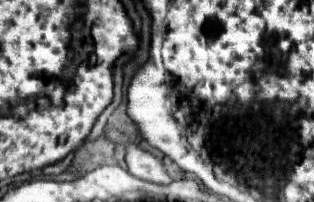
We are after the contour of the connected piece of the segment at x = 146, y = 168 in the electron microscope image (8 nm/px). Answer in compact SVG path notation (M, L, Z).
M134 144L126 148L125 161L128 164L128 172L136 178L156 182L156 184L170 184L172 182L162 160L152 156L150 152L134 146Z

